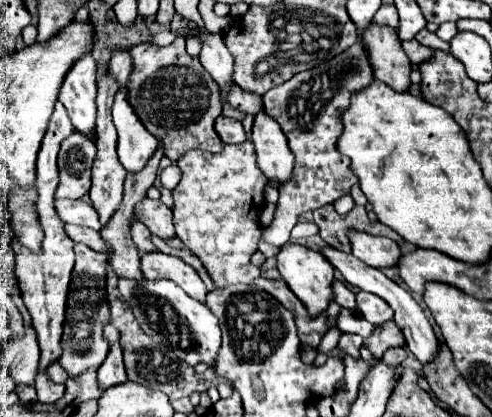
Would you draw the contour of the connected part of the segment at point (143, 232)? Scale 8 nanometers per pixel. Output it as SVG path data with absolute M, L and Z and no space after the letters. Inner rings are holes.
M134 223L132 227L130 227L130 233L132 233L132 237L134 237L134 243L138 245L138 249L140 249L140 253L150 253L150 251L158 251L154 245L152 245L152 241L150 241L150 231L148 231L148 227L144 225L144 223Z

